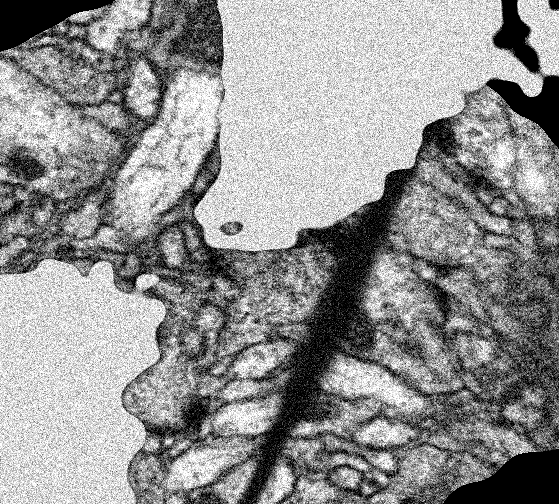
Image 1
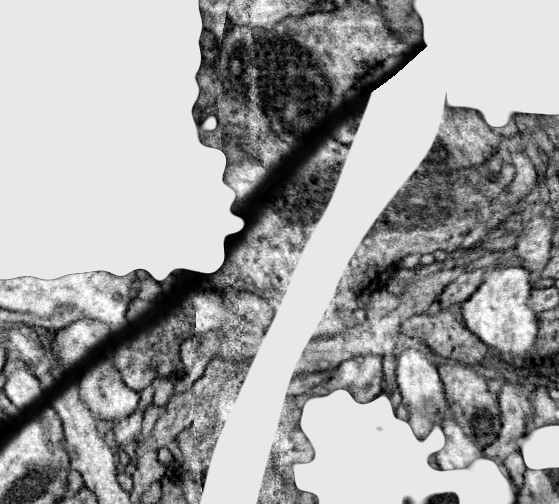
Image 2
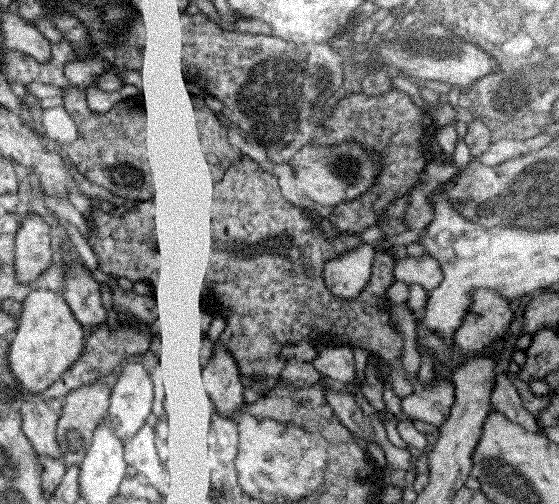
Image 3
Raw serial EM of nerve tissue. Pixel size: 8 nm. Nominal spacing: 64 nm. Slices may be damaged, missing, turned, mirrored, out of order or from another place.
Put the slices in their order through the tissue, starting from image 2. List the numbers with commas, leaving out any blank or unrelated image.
2, 3, 1

